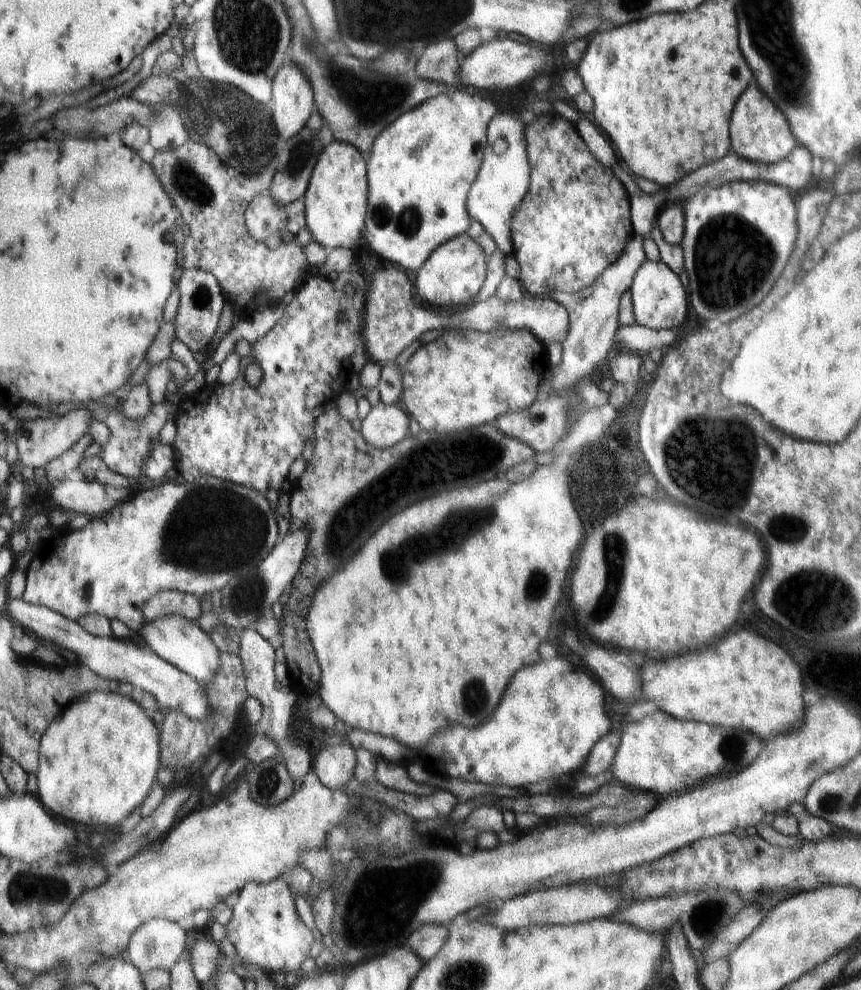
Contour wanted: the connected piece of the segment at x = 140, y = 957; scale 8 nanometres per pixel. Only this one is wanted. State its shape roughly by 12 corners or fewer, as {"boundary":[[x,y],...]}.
{"boundary":[[153,918],[133,932],[128,956],[140,973],[169,970],[186,931]]}

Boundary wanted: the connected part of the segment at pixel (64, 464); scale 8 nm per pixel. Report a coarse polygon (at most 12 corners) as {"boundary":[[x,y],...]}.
{"boundary":[[86,432],[64,455],[45,466],[46,484],[74,473],[92,438]]}

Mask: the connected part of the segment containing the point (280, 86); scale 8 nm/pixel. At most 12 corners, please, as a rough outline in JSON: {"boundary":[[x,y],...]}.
{"boundary":[[291,60],[273,78],[272,114],[284,142],[307,126],[314,93]]}

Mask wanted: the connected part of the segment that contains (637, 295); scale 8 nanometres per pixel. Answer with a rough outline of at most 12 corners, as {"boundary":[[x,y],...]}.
{"boundary":[[644,261],[629,289],[637,325],[676,329],[688,312],[680,277]]}

